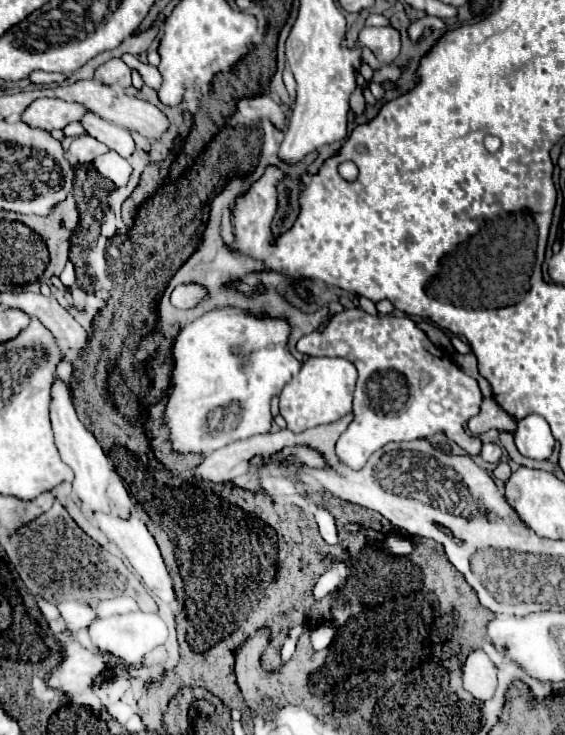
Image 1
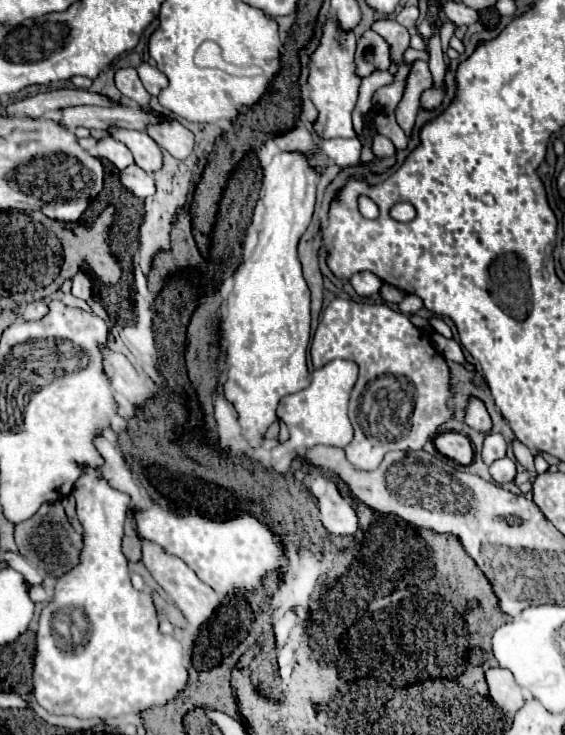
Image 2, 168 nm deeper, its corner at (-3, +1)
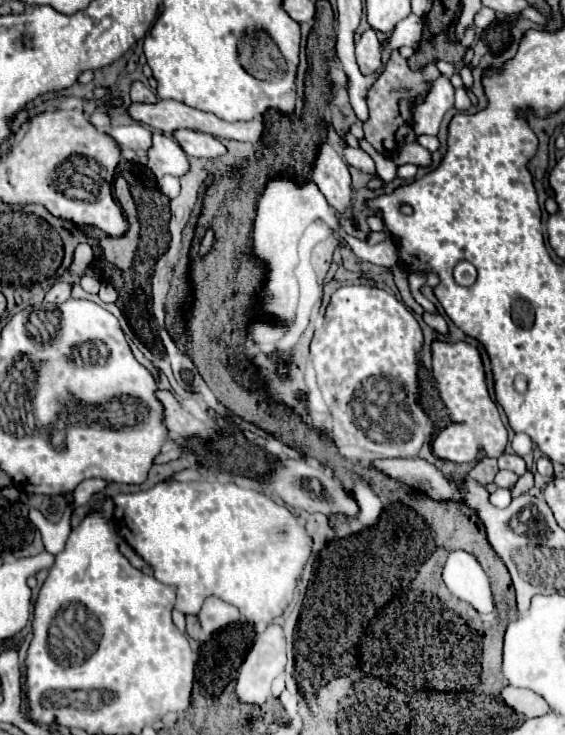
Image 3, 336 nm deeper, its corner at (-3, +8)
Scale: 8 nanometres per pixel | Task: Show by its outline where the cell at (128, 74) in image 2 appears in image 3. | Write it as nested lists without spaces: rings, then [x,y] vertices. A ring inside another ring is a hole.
[[[136,81],[136,83],[132,85],[130,95],[132,95],[132,101],[134,101],[134,103],[156,103],[156,101],[158,101],[158,97],[156,97],[146,85],[142,85],[140,81]]]

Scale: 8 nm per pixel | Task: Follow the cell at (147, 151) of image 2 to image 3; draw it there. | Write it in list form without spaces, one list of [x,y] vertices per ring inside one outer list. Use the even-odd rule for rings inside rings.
[[[154,131],[154,149],[148,149],[148,171],[158,179],[162,175],[182,177],[190,171],[190,161],[184,149],[162,131]]]

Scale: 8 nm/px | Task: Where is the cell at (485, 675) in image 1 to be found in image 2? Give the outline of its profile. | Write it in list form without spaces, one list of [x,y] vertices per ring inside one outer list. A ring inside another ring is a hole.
[[[488,668],[484,672],[486,684],[488,684],[488,692],[490,698],[504,710],[504,712],[514,712],[524,704],[524,696],[520,692],[520,688],[514,682],[514,676],[510,670],[506,668]]]

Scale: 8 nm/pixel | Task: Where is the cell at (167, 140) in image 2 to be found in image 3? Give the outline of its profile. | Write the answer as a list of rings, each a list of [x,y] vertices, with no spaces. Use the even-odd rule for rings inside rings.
[[[180,129],[178,133],[174,133],[174,137],[190,157],[214,159],[228,151],[216,137],[210,137],[206,133],[198,133],[192,129]]]

